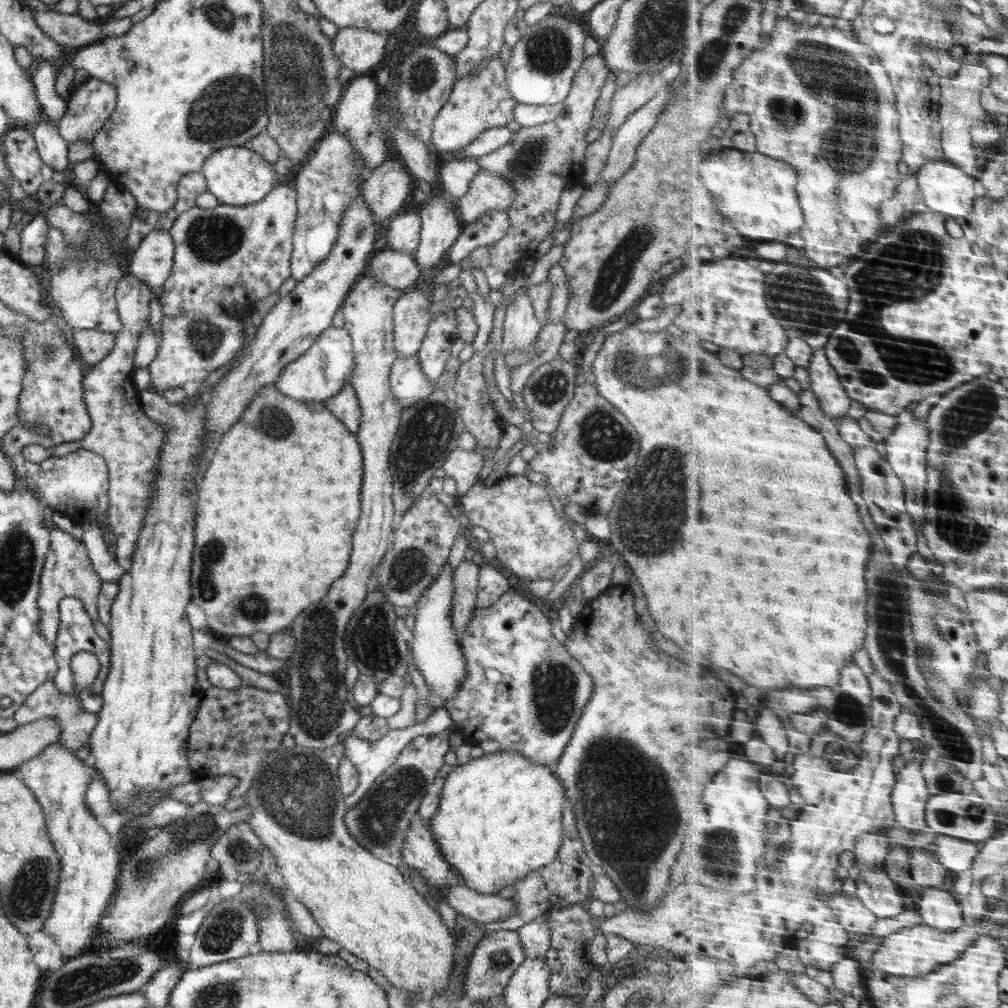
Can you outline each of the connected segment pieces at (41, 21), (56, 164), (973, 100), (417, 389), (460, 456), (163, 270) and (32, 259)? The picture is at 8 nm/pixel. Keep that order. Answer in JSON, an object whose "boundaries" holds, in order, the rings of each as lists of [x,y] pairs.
{"boundaries":[[[[35,11],[35,22],[58,44],[69,47],[82,47],[103,38],[126,34],[133,25],[130,17],[112,21],[89,21],[78,13],[62,14],[58,11]]],[[[43,117],[36,128],[32,130],[36,148],[40,159],[54,172],[64,172],[68,168],[68,145],[58,132],[56,122],[50,122],[49,118]]],[[[988,62],[985,64],[976,63],[963,65],[963,69],[958,76],[952,78],[942,77],[941,84],[943,95],[941,98],[941,123],[943,126],[943,146],[945,147],[945,157],[950,163],[957,164],[970,176],[980,176],[978,172],[978,157],[975,140],[973,139],[973,129],[981,124],[987,115],[983,107],[981,98],[983,90],[991,86],[992,72],[988,69]]],[[[417,354],[395,358],[391,366],[389,385],[403,410],[424,400],[433,391],[433,384],[422,370]]],[[[457,447],[450,452],[441,467],[447,476],[451,476],[456,481],[458,494],[465,495],[474,483],[480,481],[480,471],[484,468],[484,461],[475,451],[466,451]]],[[[150,231],[132,256],[129,274],[145,282],[149,288],[162,286],[170,276],[174,251],[174,239],[170,231]]],[[[38,214],[33,216],[22,230],[20,234],[21,247],[16,258],[20,259],[25,265],[39,269],[44,264],[47,255],[45,246],[48,226],[50,225],[47,220]]]]}

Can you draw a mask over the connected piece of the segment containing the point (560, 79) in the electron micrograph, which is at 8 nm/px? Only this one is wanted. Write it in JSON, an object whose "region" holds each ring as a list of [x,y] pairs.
{"region":[[[550,14],[529,26],[512,47],[510,61],[505,66],[510,94],[518,103],[527,105],[553,105],[563,102],[585,59],[583,44],[586,37],[584,28],[575,19],[575,14]]]}

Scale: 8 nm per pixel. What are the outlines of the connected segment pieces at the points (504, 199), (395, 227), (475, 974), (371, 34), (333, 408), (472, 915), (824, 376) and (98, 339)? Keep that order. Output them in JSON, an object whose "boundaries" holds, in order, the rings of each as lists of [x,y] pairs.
{"boundaries":[[[[480,170],[470,184],[470,190],[458,200],[460,218],[466,224],[476,222],[490,210],[508,211],[514,201],[514,189],[498,174]]],[[[398,213],[390,217],[391,222],[386,228],[386,248],[408,254],[417,251],[420,244],[421,218],[416,214]]],[[[488,931],[471,955],[463,986],[466,996],[465,1002],[481,1003],[502,995],[510,977],[526,957],[519,934],[516,931]]],[[[339,28],[333,38],[334,56],[341,66],[350,68],[356,74],[362,74],[376,66],[386,50],[386,33],[373,30]]],[[[347,384],[338,394],[322,403],[352,434],[357,434],[361,423],[361,410],[356,391],[351,384]]],[[[464,884],[450,885],[446,900],[457,914],[463,914],[478,924],[496,923],[515,912],[511,899],[498,894],[480,894]]],[[[826,349],[816,350],[812,364],[809,366],[813,391],[820,398],[822,408],[835,422],[849,416],[854,399],[843,385],[841,374],[834,368]]],[[[73,327],[69,330],[69,334],[78,358],[86,367],[106,358],[115,343],[115,334],[97,330]]]]}

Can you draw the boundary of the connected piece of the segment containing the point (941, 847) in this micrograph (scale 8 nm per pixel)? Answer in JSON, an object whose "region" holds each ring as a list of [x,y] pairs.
{"region":[[[939,833],[936,845],[940,862],[958,874],[968,872],[981,851],[975,842]]]}

